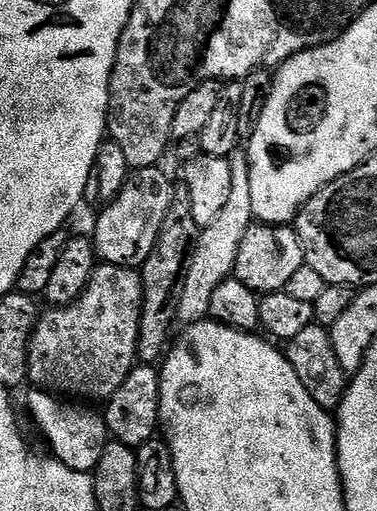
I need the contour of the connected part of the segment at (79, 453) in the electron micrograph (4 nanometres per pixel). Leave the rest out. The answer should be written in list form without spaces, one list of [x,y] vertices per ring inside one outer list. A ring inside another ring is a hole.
[[[29,389],[28,410],[36,421],[38,429],[44,433],[48,441],[51,457],[57,462],[66,464],[66,468],[77,470],[83,474],[95,471],[98,460],[102,460],[102,452],[110,441],[108,426],[103,417],[96,414],[95,409],[84,404],[77,404],[72,400],[49,394],[46,390]],[[88,409],[88,410],[87,410]]]

